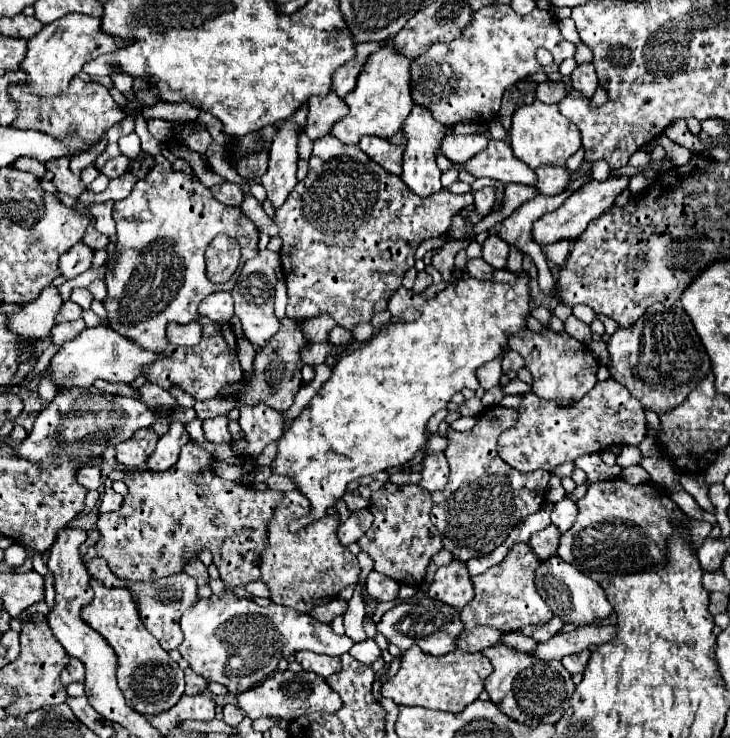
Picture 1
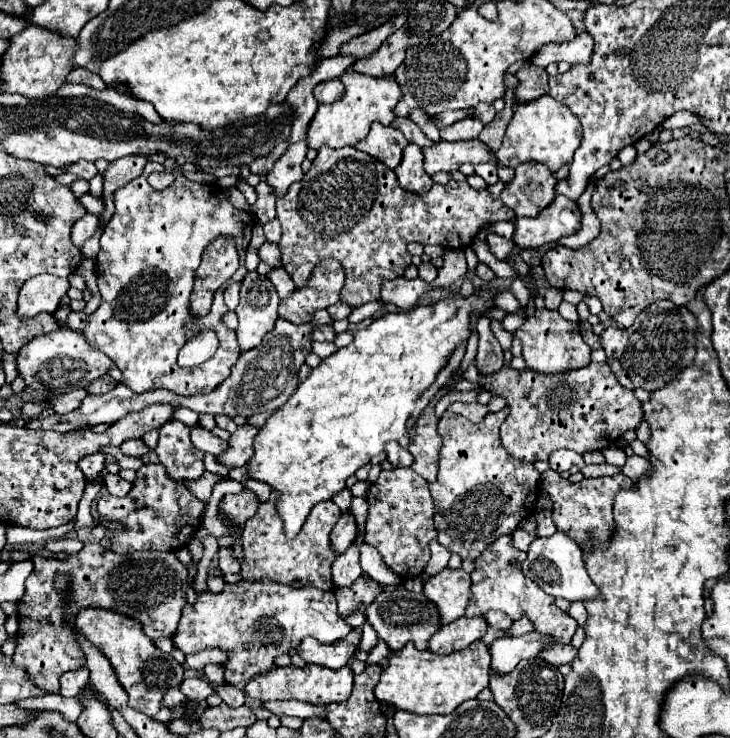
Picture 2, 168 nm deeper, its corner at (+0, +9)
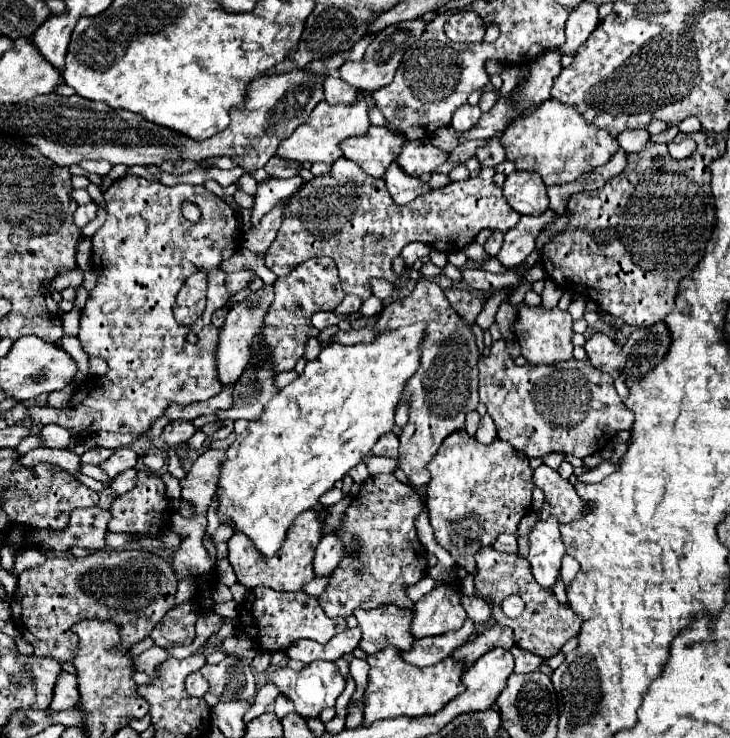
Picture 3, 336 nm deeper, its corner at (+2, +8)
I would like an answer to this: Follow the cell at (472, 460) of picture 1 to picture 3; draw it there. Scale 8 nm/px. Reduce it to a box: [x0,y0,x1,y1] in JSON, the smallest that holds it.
[427,431,535,575]

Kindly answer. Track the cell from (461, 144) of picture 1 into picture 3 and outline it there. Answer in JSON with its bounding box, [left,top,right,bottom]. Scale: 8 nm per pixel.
[451,105,481,131]

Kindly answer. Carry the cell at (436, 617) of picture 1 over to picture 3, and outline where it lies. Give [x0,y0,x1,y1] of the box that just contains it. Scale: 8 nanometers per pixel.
[355,605,413,655]

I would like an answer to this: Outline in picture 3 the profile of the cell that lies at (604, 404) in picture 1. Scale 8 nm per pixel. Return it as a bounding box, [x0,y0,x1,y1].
[479,339,633,459]

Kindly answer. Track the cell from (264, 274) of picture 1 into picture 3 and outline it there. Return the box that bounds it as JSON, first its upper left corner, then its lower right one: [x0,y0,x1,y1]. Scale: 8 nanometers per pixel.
[215,287,273,385]

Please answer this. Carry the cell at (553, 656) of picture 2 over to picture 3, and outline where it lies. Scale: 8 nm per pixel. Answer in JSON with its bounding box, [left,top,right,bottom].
[511,647,547,673]

